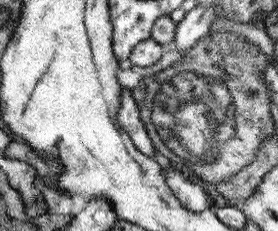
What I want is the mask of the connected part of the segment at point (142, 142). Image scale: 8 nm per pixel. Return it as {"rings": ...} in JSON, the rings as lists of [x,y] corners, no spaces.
{"rings":[[[122,85],[120,89],[120,109],[118,109],[118,125],[122,126],[130,136],[130,140],[134,146],[139,149],[142,154],[148,156],[152,160],[152,142],[144,130],[143,120],[138,116],[138,104],[136,104],[135,97],[132,96],[132,89]]]}

